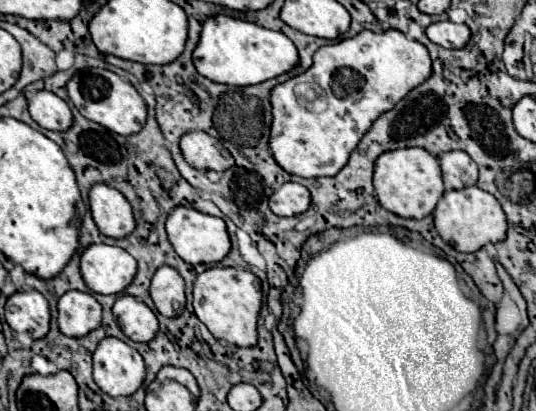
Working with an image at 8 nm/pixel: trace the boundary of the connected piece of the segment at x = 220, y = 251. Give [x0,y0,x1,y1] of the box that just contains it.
[167,206,231,264]

